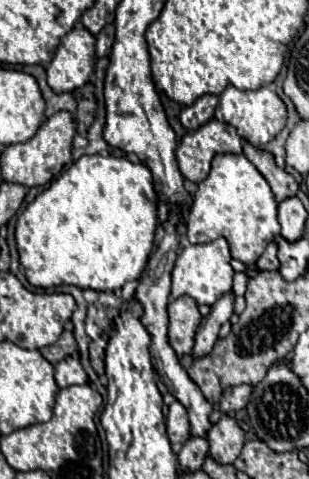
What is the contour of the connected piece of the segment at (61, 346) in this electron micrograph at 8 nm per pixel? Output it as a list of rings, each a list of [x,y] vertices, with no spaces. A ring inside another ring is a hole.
[[[64,331],[56,343],[40,350],[42,355],[52,364],[68,357],[68,355],[72,355],[72,353],[76,353],[76,351],[78,351],[78,347],[76,347],[72,331]]]

